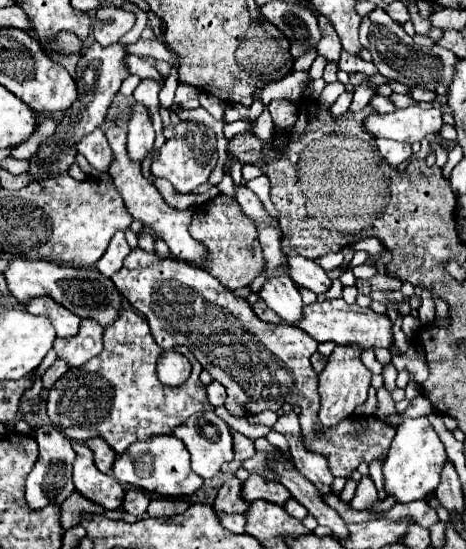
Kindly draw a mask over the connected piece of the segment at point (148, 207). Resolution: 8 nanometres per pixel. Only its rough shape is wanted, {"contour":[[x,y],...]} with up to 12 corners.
{"contour":[[111,127],[109,175],[125,207],[151,225],[175,259],[201,263],[189,235],[193,209],[173,209],[127,155],[125,129]]}

